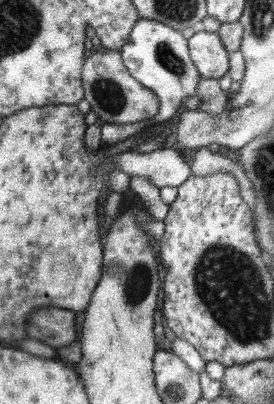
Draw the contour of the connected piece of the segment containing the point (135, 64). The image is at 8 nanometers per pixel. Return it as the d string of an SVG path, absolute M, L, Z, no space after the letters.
M139 18L130 31L129 42L122 46L120 52L128 72L158 97L158 114L148 120L147 124L170 120L172 116L186 109L183 102L186 97L196 94L197 81L200 76L191 59L188 41L182 32L162 25L162 22L157 20Z

